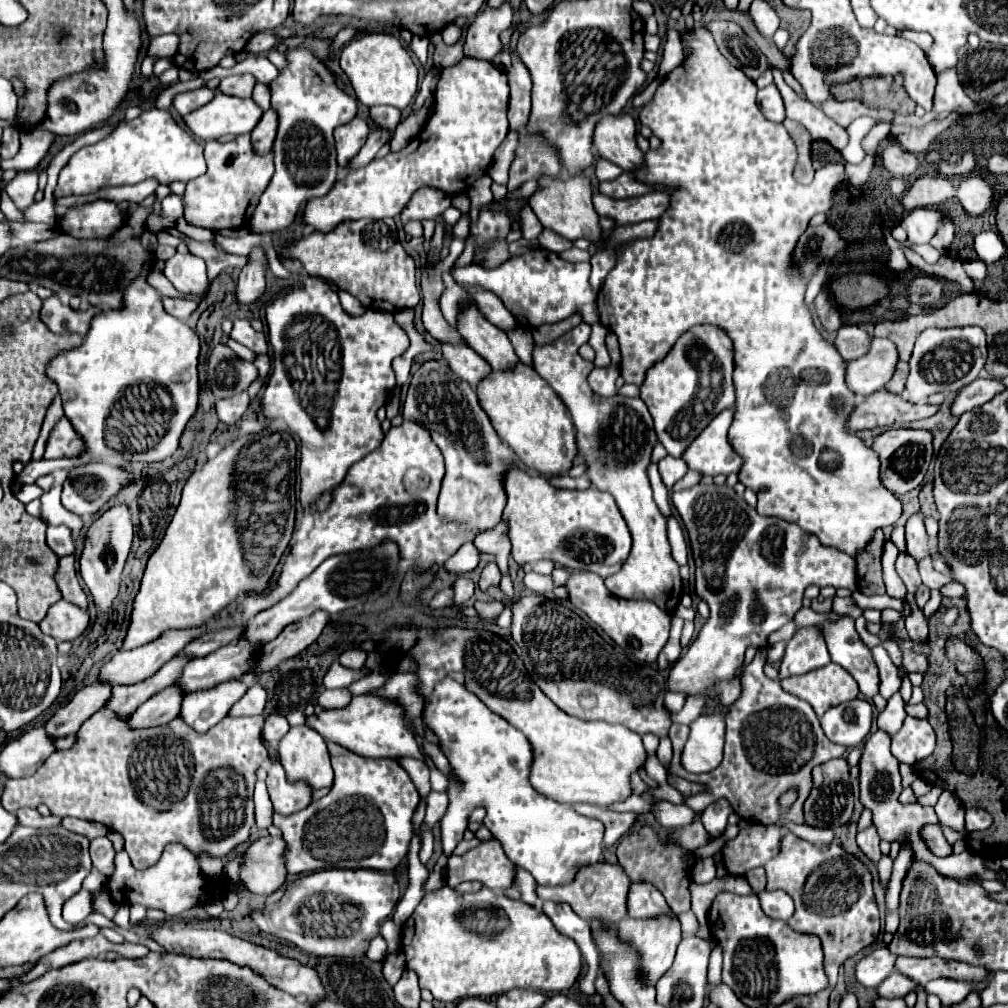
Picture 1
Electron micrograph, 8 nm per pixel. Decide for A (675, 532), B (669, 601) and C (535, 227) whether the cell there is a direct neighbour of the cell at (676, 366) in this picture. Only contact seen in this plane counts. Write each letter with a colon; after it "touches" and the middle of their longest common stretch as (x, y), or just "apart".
A: apart
B: touches (652, 419)
C: apart

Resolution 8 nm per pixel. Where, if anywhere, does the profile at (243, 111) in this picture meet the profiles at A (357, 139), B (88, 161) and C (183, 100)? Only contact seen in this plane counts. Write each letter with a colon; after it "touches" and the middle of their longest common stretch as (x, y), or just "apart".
A: apart
B: touches (194, 136)
C: touches (201, 105)

